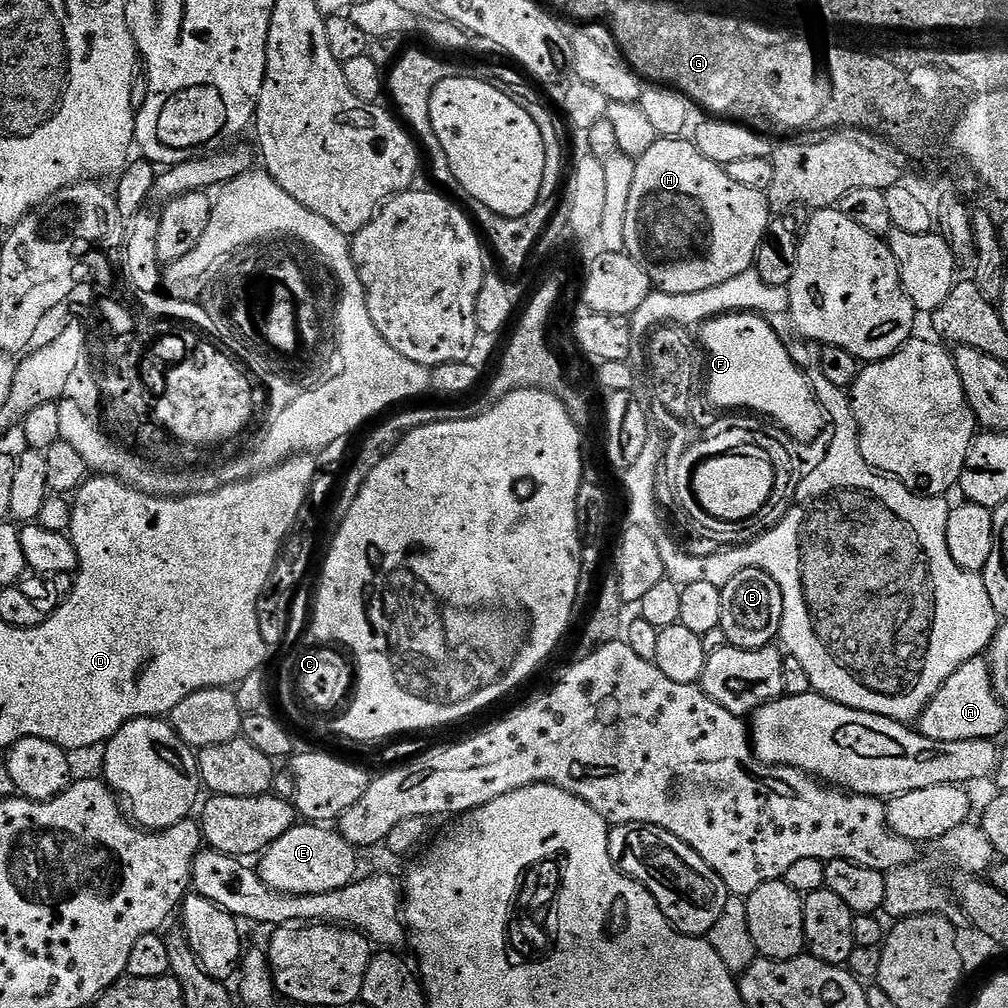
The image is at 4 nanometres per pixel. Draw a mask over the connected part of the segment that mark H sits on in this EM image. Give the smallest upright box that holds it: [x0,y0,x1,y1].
[625,138,770,294]

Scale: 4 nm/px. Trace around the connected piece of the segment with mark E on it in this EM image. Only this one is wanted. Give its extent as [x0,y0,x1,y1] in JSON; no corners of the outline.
[258,822,357,896]

